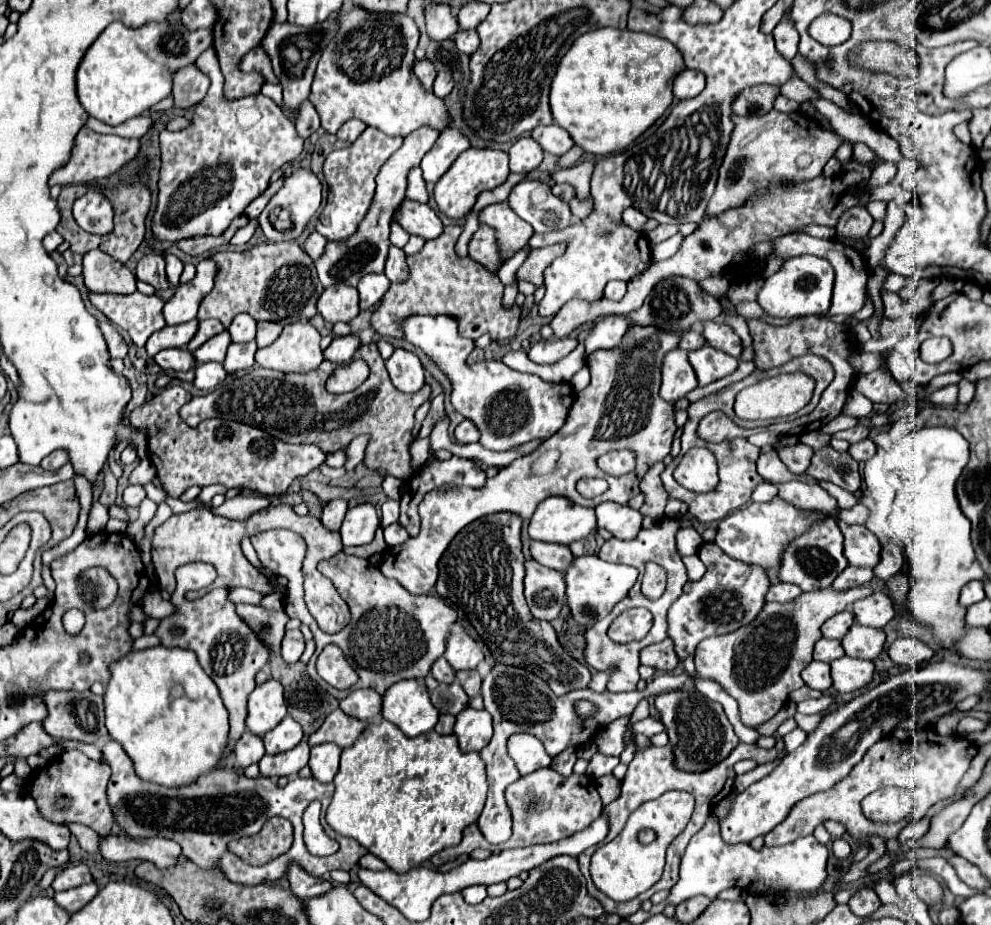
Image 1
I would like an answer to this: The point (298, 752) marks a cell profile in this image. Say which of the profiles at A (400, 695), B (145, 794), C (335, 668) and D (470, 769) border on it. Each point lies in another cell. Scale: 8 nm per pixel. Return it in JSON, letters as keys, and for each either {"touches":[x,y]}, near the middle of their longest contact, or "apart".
{"A":"apart","B":{"touches":[268,776]},"C":"apart","D":"apart"}

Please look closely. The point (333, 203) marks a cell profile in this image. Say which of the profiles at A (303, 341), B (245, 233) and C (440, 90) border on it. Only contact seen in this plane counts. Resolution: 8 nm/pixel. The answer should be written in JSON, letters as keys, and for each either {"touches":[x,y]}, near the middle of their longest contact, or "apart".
{"A":"apart","B":"apart","C":"apart"}

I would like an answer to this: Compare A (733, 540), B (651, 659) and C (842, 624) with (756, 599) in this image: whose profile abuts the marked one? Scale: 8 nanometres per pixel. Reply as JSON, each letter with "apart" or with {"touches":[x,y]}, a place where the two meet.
{"A":{"touches":[736,559]},"B":{"touches":[674,649]},"C":"apart"}

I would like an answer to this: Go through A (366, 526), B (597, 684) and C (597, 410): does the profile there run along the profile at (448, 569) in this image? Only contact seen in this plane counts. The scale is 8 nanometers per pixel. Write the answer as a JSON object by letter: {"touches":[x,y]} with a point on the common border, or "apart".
{"A":"apart","B":{"touches":[591,679]},"C":{"touches":[463,528]}}

